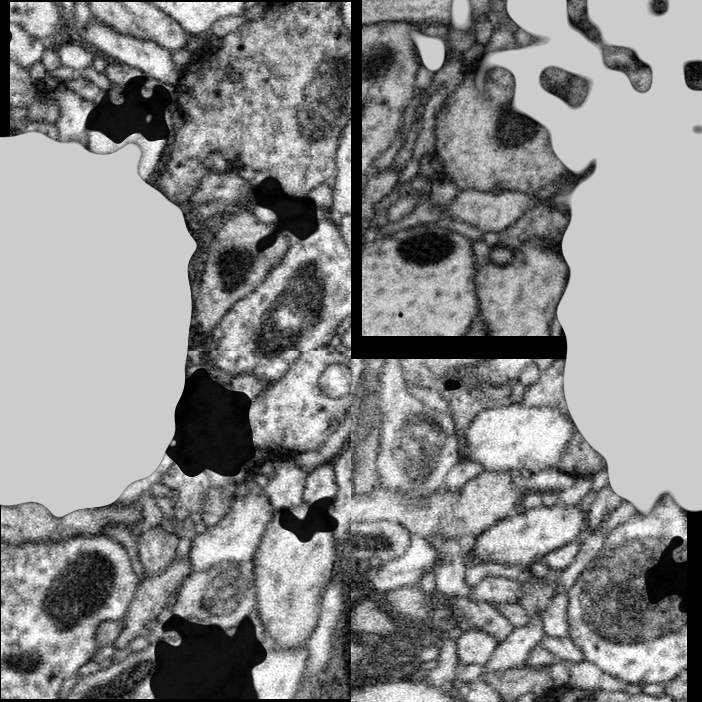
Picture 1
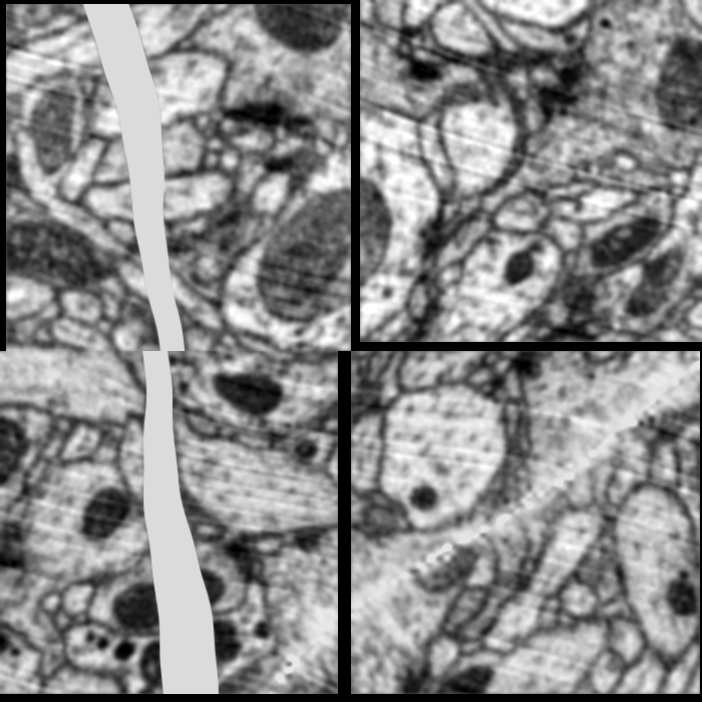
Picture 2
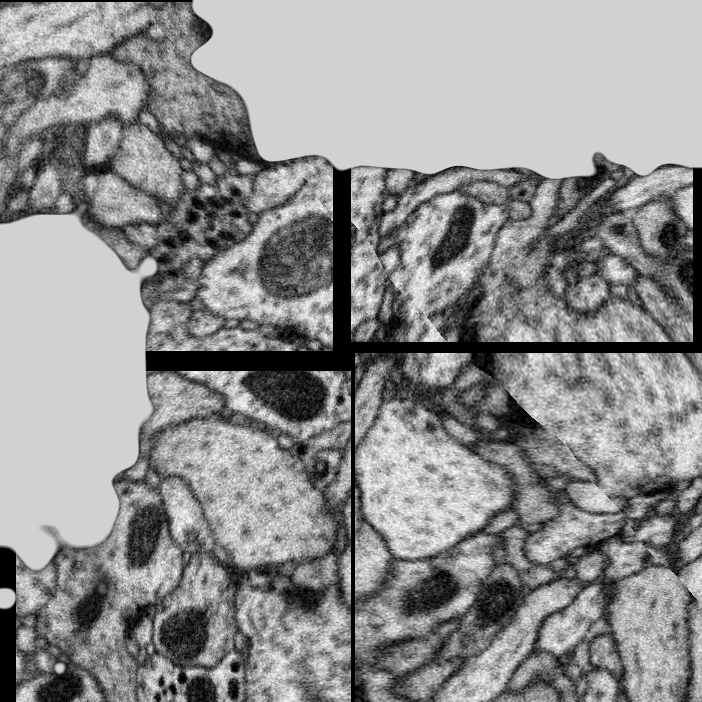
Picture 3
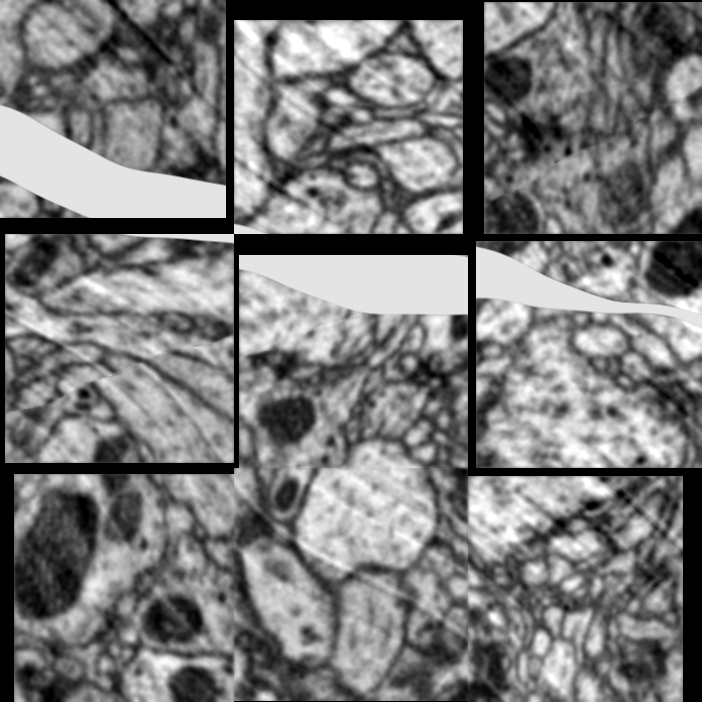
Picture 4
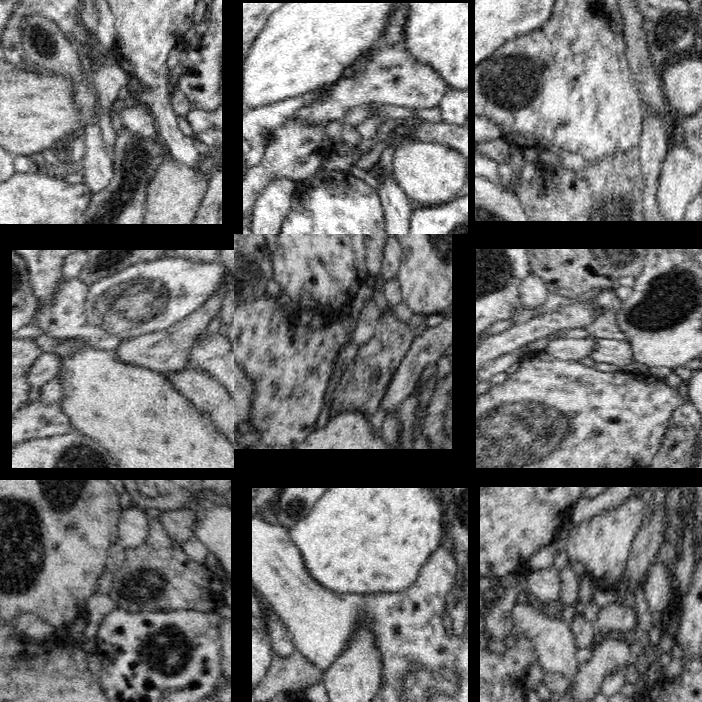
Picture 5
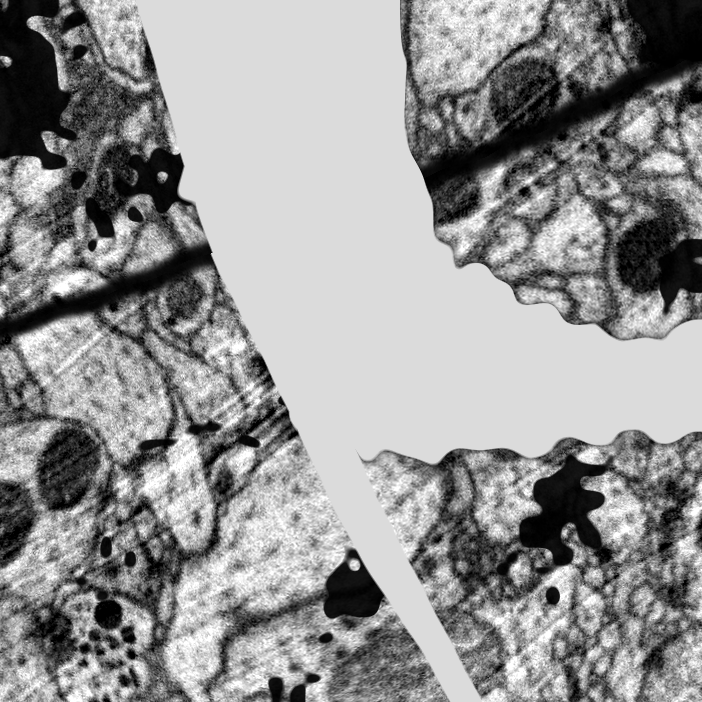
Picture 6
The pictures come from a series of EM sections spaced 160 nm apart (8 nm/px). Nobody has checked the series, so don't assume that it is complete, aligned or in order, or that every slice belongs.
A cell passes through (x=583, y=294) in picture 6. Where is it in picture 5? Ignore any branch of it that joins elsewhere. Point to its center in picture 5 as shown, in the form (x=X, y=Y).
(x=612, y=351)

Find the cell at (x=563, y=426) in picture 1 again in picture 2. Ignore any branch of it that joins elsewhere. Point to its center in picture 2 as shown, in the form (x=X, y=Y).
(x=166, y=90)

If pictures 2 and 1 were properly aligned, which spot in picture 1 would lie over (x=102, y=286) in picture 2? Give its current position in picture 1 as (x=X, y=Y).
(x=470, y=634)

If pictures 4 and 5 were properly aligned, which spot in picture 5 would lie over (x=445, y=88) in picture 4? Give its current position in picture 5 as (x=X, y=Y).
(x=463, y=82)

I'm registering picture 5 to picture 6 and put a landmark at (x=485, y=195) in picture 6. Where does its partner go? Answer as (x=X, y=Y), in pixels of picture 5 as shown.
(x=504, y=267)

